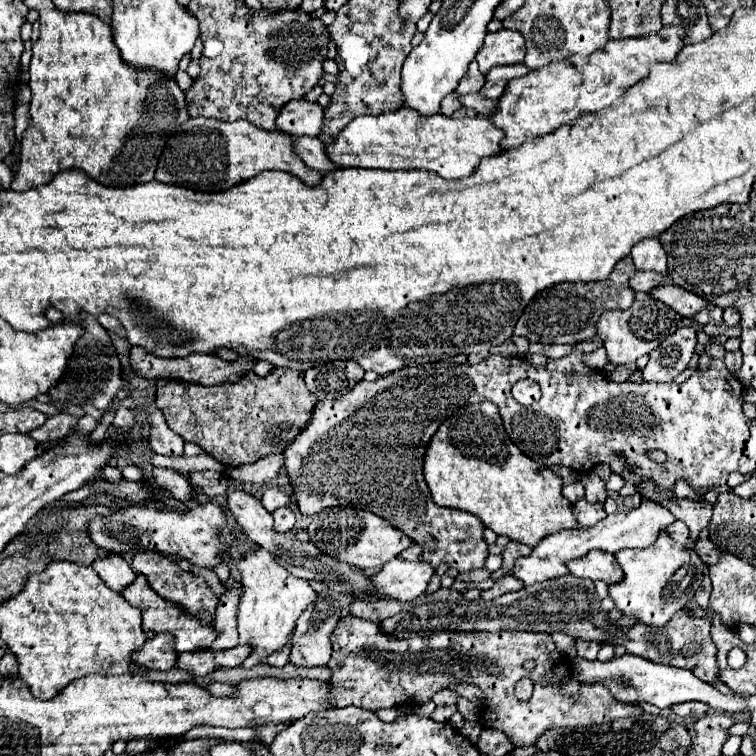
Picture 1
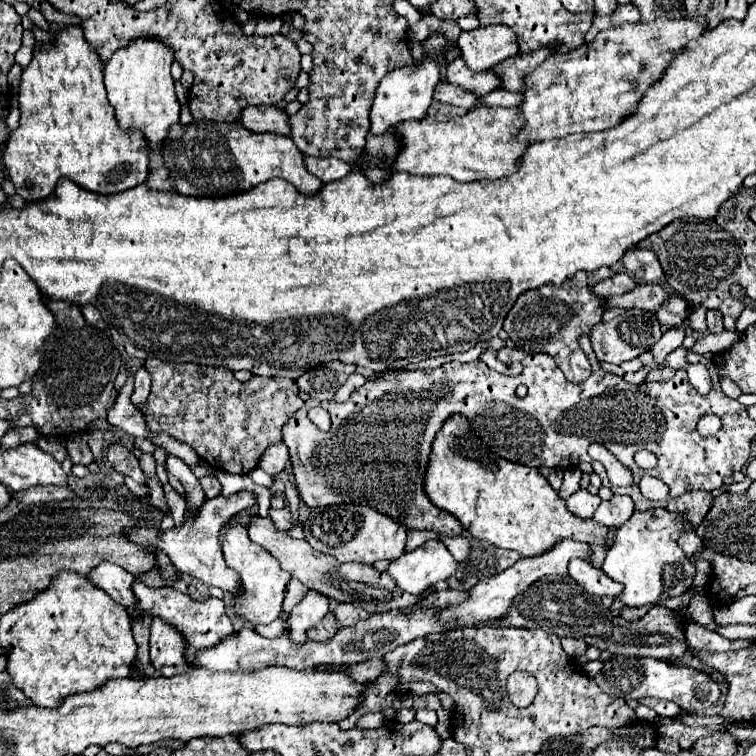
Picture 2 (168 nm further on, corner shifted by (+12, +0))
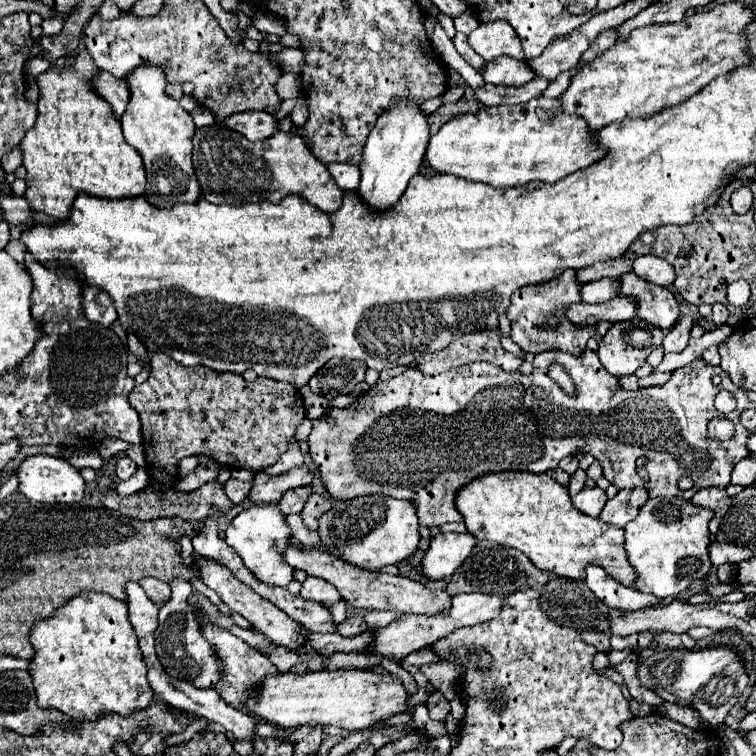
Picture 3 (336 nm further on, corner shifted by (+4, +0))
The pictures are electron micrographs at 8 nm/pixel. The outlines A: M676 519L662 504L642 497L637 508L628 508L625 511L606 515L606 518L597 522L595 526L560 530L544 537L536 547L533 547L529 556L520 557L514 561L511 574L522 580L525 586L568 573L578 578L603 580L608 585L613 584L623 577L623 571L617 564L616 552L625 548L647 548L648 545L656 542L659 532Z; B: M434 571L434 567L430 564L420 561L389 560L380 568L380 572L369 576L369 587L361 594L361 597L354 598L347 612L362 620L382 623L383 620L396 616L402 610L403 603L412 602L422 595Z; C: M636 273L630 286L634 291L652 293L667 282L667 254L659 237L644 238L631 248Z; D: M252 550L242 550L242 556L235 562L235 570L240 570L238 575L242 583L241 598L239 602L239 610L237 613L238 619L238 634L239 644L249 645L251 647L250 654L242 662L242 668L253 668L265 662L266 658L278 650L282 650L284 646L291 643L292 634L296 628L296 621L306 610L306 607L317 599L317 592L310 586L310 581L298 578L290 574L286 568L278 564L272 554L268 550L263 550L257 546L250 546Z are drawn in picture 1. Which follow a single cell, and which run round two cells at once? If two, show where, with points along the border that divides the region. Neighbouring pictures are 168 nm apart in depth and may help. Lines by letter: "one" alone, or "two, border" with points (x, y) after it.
A: two, border (615, 555), (602, 549), (592, 548), (579, 557), (571, 559), (565, 565), (569, 572)
B: two, border (361, 597), (364, 599), (395, 599), (402, 603)
C: two, border (637, 271), (660, 271), (666, 276)
D: one

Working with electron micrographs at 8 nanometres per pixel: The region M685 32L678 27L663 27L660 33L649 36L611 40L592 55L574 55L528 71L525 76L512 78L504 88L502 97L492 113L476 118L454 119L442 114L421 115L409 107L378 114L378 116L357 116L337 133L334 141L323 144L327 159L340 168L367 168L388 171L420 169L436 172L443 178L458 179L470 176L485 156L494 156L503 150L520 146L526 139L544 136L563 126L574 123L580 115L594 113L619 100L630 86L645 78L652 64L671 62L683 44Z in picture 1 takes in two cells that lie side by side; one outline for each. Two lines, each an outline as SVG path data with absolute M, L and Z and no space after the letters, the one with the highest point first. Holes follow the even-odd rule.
M663 27L660 33L650 33L649 36L622 40L610 39L604 48L600 48L592 55L570 56L565 60L552 62L544 67L528 71L525 76L512 78L506 84L502 97L497 101L496 108L492 113L485 115L488 122L504 134L504 139L500 141L501 151L520 146L526 139L549 134L563 124L574 123L580 115L594 113L611 106L612 103L624 96L630 86L647 76L652 64L671 62L685 46L683 36L685 36L685 32L678 27Z
M409 107L399 108L378 114L378 116L357 116L337 133L334 141L323 144L327 159L340 168L367 168L388 171L420 169L436 172L443 178L458 179L470 176L485 156L494 156L501 152L500 141L504 134L493 127L483 115L476 118L454 119L442 114L421 115Z

